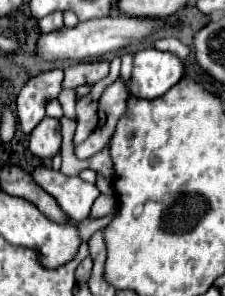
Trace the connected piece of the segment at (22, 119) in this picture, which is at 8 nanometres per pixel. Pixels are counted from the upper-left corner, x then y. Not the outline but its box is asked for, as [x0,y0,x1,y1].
[18,69,62,133]

